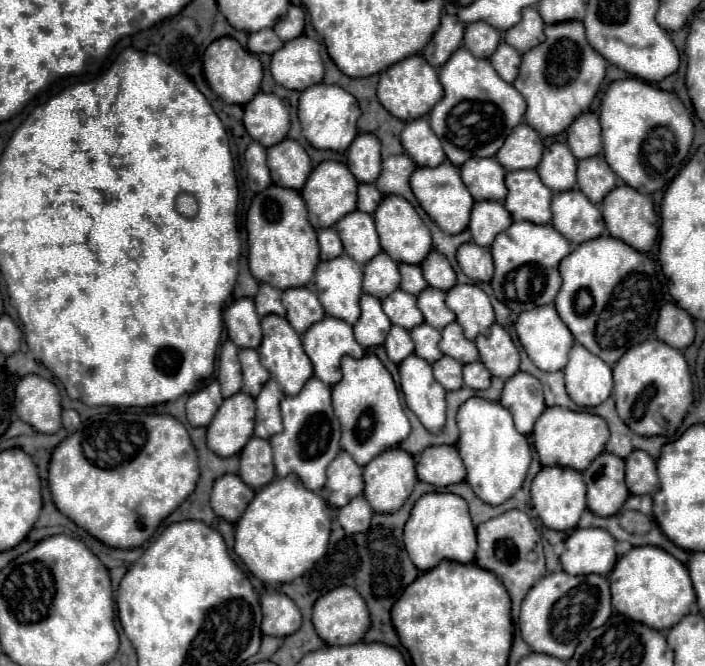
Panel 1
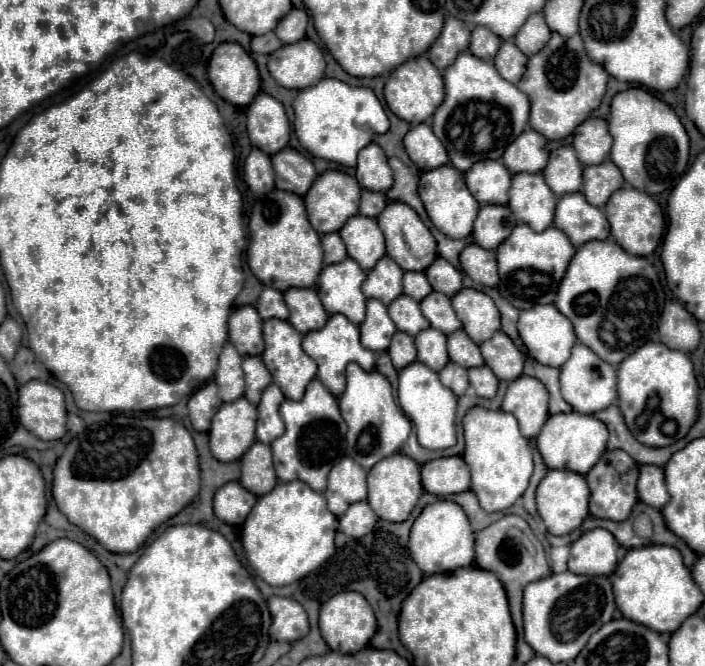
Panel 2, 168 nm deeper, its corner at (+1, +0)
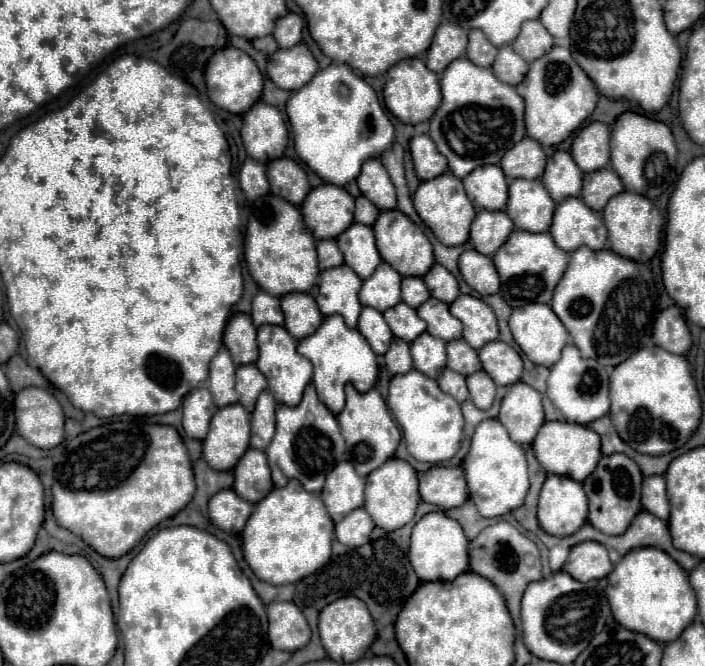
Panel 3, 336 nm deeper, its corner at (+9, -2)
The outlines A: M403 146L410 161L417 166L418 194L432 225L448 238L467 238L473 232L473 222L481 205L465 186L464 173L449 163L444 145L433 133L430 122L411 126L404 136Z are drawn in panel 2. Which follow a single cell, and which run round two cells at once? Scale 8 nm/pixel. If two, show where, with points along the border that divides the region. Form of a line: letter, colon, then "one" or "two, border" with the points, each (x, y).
A: two, border (448, 163), (433, 168), (418, 172)

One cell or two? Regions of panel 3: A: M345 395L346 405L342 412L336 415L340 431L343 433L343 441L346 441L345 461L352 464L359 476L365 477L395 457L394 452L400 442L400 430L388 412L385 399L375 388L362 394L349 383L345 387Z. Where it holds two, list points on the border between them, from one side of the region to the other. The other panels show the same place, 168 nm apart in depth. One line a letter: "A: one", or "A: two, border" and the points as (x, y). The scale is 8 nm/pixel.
A: one

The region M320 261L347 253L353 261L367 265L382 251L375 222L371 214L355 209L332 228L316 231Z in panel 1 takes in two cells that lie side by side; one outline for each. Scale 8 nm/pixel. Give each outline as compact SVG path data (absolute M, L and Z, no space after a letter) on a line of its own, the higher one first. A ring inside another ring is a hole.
M355 209L341 218L334 228L341 238L344 253L359 264L367 265L382 251L371 214Z
M334 227L319 229L316 234L320 249L320 261L337 258L337 255L344 253L341 238L338 237L338 232Z

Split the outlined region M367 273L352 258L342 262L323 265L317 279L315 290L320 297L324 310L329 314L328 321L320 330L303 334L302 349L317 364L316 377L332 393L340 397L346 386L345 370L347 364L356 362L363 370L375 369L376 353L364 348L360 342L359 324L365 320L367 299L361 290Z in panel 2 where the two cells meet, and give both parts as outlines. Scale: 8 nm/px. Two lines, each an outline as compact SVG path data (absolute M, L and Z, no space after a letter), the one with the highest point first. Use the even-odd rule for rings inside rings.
M352 258L323 265L315 290L329 315L344 314L359 326L365 320L367 299L361 290L367 273Z
M344 314L329 315L328 321L320 330L312 330L311 333L303 334L302 349L317 364L316 377L332 393L334 397L340 397L346 386L345 370L347 364L356 362L363 370L375 369L376 353L364 348L360 342L359 326L352 324Z

